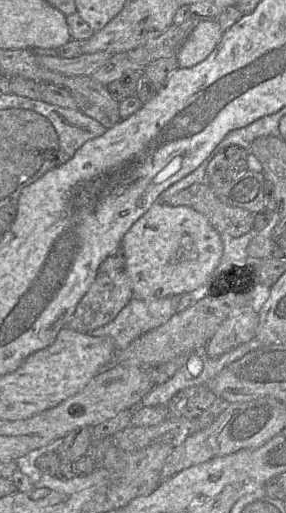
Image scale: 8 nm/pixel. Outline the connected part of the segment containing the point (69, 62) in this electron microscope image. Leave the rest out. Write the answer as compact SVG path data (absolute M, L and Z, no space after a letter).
M107 51L82 54L75 58L37 55L37 61L45 68L64 75L88 76L107 62L112 55Z

